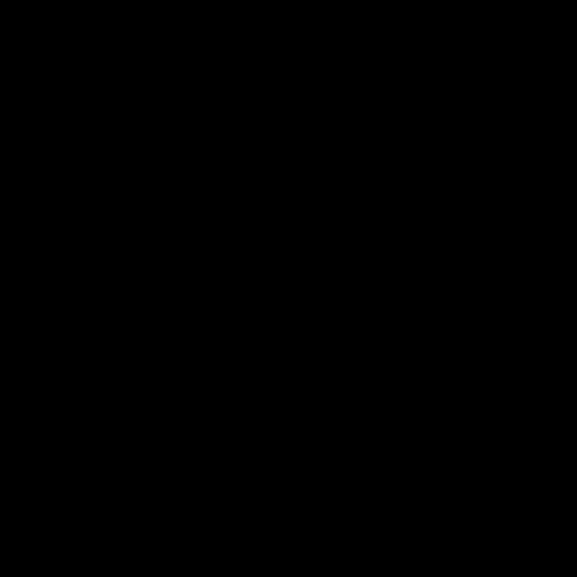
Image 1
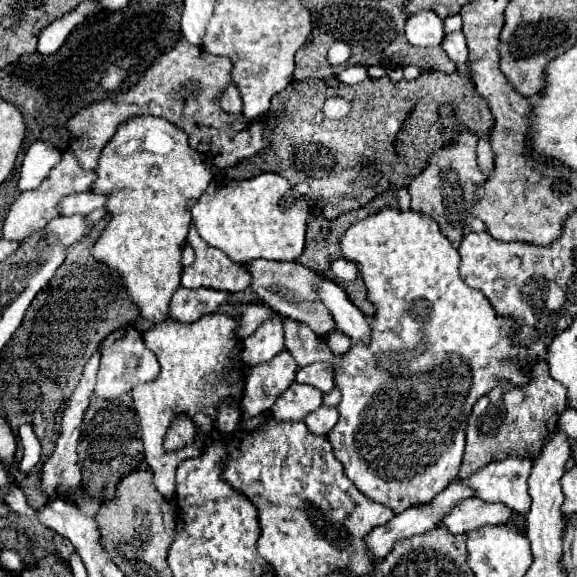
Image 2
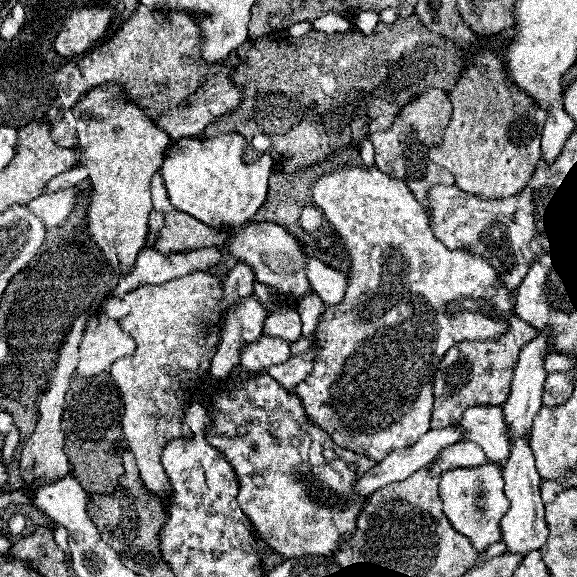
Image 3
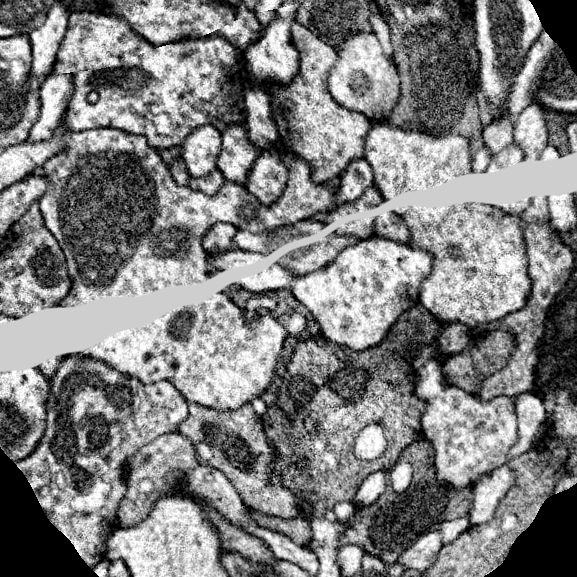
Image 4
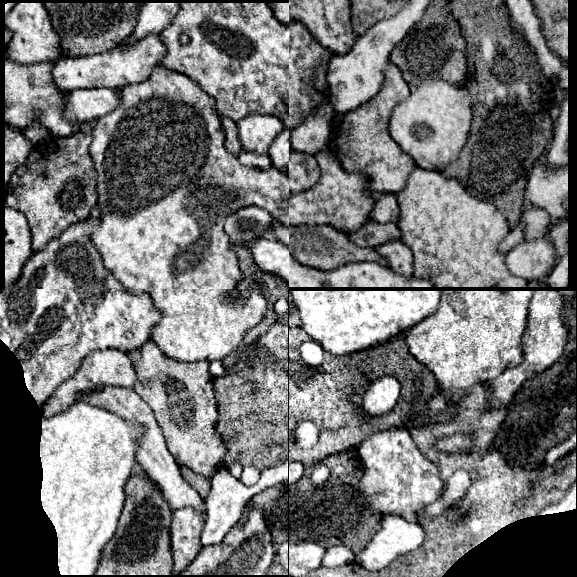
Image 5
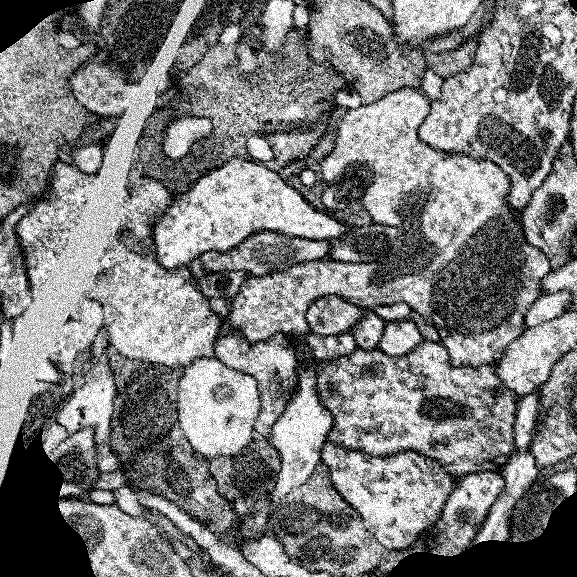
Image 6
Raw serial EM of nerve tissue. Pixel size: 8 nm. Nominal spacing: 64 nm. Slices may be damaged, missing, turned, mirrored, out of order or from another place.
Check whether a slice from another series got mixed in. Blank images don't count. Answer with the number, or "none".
none

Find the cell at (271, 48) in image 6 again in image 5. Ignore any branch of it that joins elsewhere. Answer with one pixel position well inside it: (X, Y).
(249, 475)

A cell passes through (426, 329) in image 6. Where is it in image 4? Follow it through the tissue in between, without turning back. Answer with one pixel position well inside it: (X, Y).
(179, 174)

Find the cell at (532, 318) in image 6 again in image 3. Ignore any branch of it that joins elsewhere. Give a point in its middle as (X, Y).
(485, 426)

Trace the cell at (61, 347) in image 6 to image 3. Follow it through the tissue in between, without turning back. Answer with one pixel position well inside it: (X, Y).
(71, 179)

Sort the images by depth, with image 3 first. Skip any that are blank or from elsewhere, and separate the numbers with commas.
3, 2, 4, 5, 6

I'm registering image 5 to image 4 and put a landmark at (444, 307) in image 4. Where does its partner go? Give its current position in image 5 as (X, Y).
(421, 347)

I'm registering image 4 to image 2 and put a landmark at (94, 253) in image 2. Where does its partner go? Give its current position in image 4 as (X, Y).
(457, 146)

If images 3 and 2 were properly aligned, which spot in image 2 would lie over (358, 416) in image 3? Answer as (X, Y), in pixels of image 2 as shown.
(385, 466)

